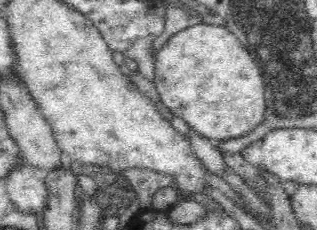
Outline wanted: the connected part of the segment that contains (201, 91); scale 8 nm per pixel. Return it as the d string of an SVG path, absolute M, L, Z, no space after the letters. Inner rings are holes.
M197 22L196 24L184 28L169 36L167 40L162 44L160 50L154 56L154 71L155 78L153 83L156 85L156 89L162 99L162 104L166 108L170 109L174 117L184 120L186 125L190 127L193 132L211 139L212 141L222 141L230 138L235 138L248 132L251 132L253 128L263 121L265 114L265 102L264 102L264 80L262 80L262 74L260 74L260 68L256 66L256 62L252 60L252 56L244 50L245 46L239 43L239 40L231 34L231 32L220 24L208 24L203 22Z

